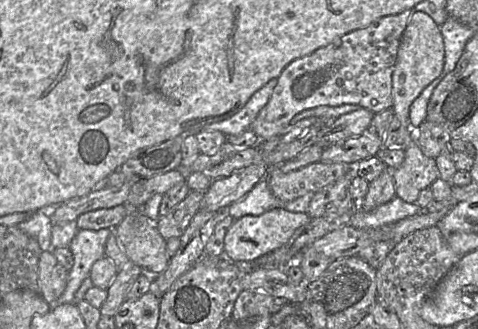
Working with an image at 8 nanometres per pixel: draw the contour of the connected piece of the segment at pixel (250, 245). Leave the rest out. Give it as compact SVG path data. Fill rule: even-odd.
M283 208L269 209L261 215L244 215L234 219L224 238L224 254L232 262L254 261L257 258L281 247L294 232L308 223L307 213L291 212Z

